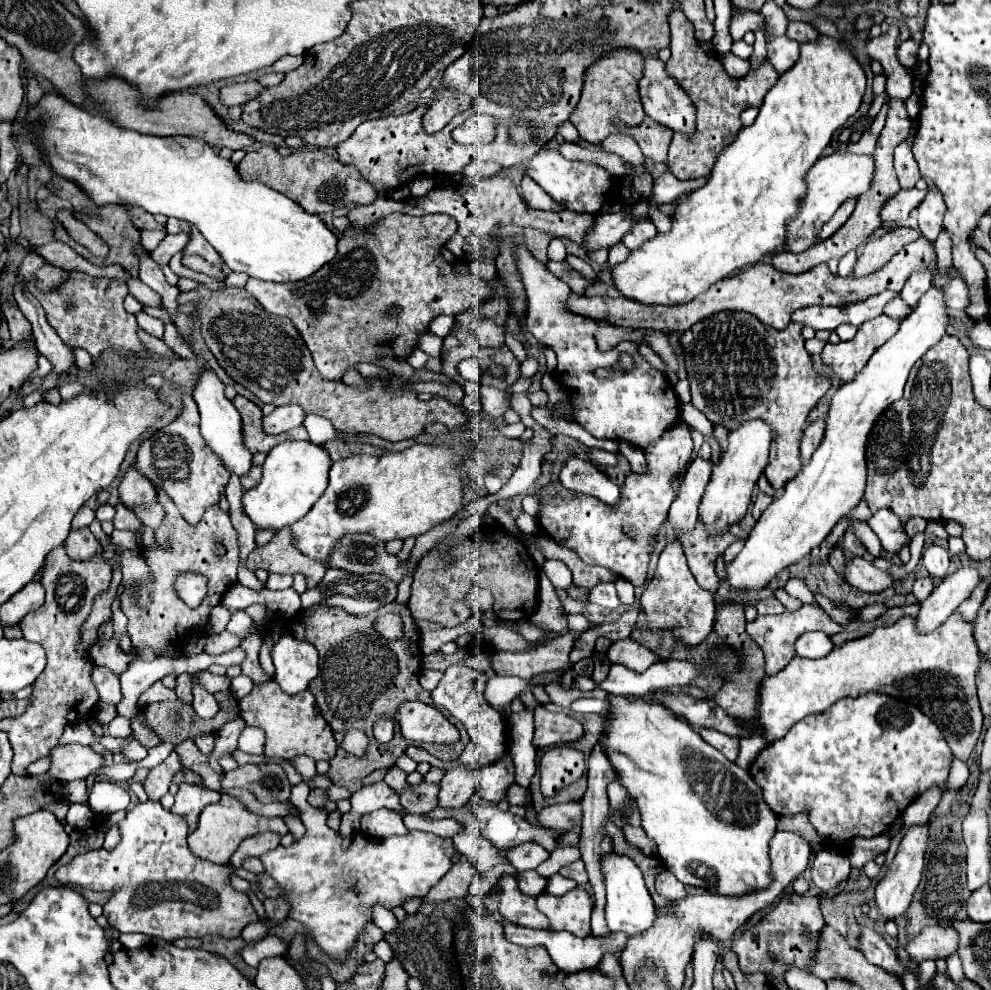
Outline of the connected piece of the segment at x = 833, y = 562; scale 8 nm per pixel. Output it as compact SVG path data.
M836 548L836 550L830 554L828 562L830 562L830 566L838 572L838 576L844 576L844 568L842 568L842 566L844 566L848 560L846 560L846 554L844 554L840 548Z

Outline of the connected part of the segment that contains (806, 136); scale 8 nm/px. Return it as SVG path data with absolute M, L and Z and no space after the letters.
M818 36L816 42L810 42L810 44L802 44L802 54L800 54L800 62L796 62L796 66L792 66L788 72L784 72L778 82L772 86L772 90L768 90L768 94L764 96L764 102L760 106L760 114L756 118L756 122L752 126L746 126L742 128L736 138L726 144L720 154L716 156L716 162L714 162L714 168L710 172L710 178L708 182L702 186L702 188L696 188L694 192L690 192L674 210L672 214L672 230L668 234L656 234L656 238L652 242L646 242L640 250L634 250L630 252L628 260L614 266L612 270L612 276L614 276L614 284L616 288L632 298L632 300L638 300L638 302L644 302L644 304L682 304L682 302L688 302L692 298L696 298L698 294L706 292L714 282L722 280L722 278L728 278L734 270L740 270L744 266L752 266L756 262L760 262L764 256L770 256L772 252L778 252L784 248L786 244L786 220L788 218L794 218L800 210L800 202L804 200L806 196L806 190L808 190L808 184L806 184L806 174L808 170L816 164L816 160L822 156L824 148L828 146L828 142L832 140L834 132L838 128L842 128L854 114L856 110L860 108L860 102L862 102L862 96L864 96L864 90L866 90L866 74L862 70L862 66L858 64L856 56L850 52L850 50L844 50L844 46L840 46L840 42L836 42L834 38L824 38L824 36Z

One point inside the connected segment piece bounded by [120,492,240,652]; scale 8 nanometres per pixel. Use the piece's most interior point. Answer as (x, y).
(210, 548)

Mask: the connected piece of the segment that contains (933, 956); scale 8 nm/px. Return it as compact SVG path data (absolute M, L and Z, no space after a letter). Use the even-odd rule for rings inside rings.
M926 926L918 938L914 938L906 950L916 960L946 960L950 954L958 952L958 934L952 926Z

